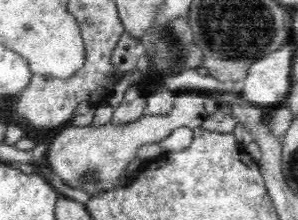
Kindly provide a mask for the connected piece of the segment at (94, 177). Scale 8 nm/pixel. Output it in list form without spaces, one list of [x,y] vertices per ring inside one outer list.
[[[181,90],[176,92],[176,103],[169,115],[144,115],[131,123],[107,123],[101,127],[64,126],[52,138],[47,161],[53,173],[63,179],[65,185],[82,189],[95,197],[109,190],[115,190],[115,185],[123,173],[128,172],[131,161],[138,157],[139,147],[145,143],[157,143],[169,137],[180,127],[191,130],[203,126],[208,117],[204,107],[204,95],[197,90]]]

